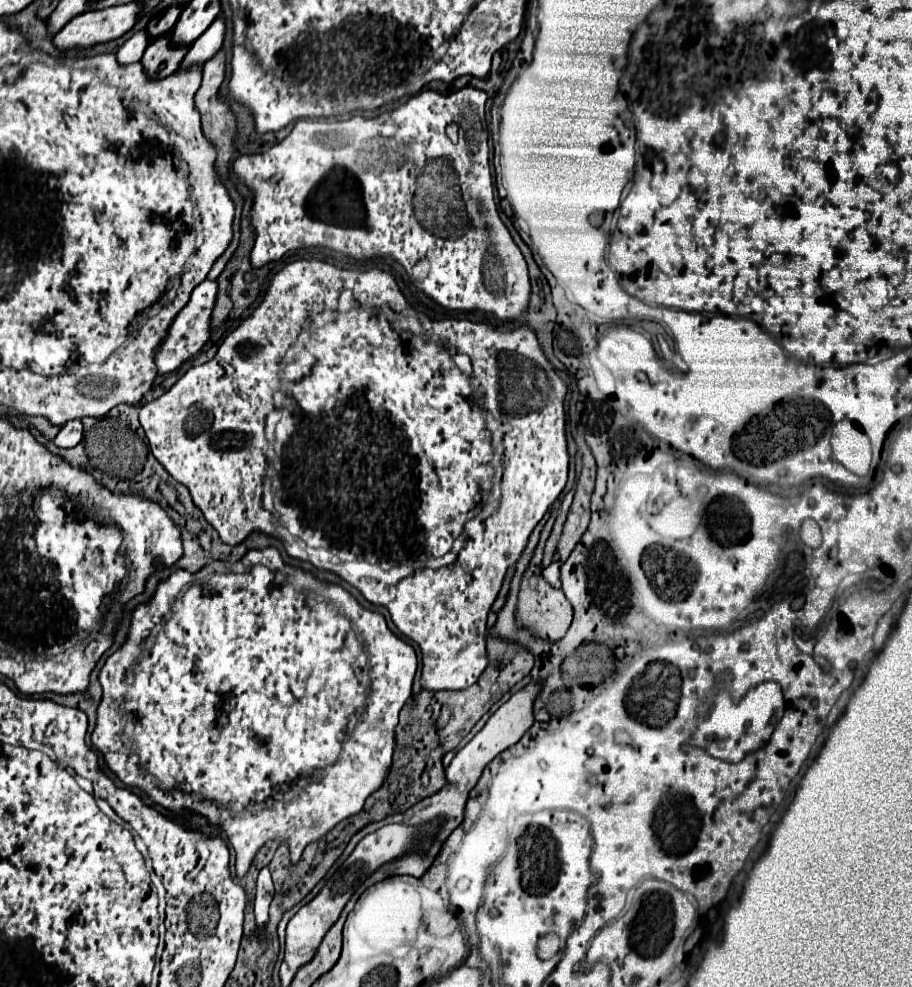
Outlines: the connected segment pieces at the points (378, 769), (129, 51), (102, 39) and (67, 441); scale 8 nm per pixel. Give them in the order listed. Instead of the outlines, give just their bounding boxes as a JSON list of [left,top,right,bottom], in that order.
[[91,547,417,877],[117,31,149,65],[53,3,137,51],[53,421,83,449]]

